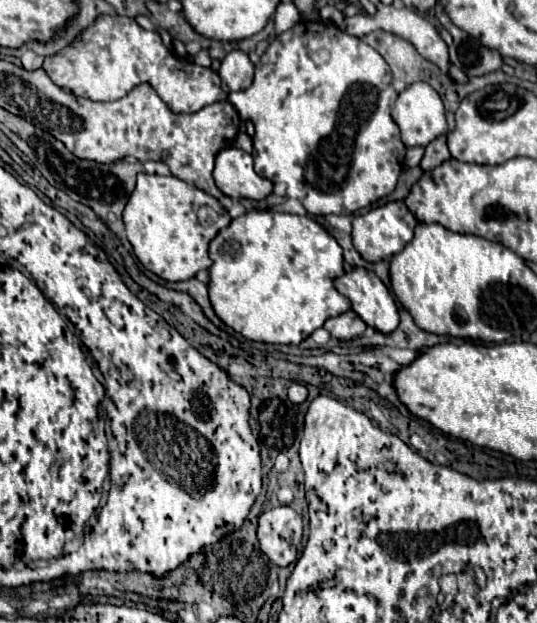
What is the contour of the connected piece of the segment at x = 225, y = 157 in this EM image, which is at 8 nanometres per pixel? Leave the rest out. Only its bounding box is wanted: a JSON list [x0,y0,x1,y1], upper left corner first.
[214,148,272,200]

